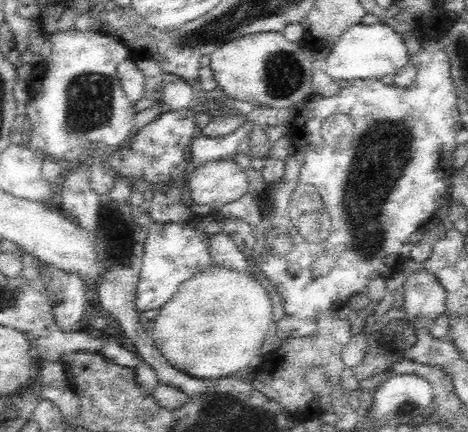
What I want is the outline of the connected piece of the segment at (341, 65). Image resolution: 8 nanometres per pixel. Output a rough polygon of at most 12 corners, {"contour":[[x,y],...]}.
{"contour":[[364,20],[323,55],[331,79],[381,79],[409,61],[401,34]]}

